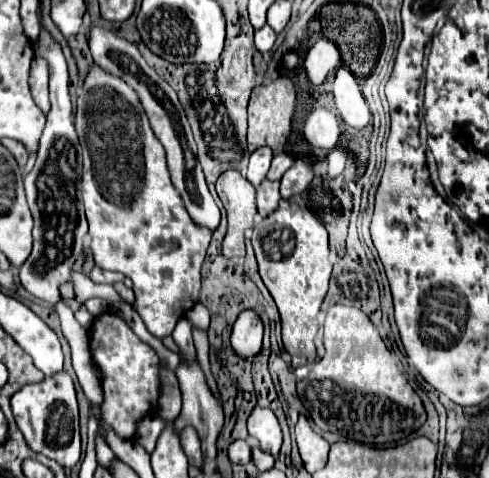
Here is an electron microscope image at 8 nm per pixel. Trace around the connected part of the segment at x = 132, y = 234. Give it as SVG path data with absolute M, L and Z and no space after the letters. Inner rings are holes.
M95 63L89 67L77 97L75 131L83 147L81 193L85 203L85 215L89 221L89 247L93 259L101 269L119 271L133 281L137 313L145 321L147 329L155 337L163 339L171 335L177 321L199 301L201 265L205 261L213 231L203 229L203 225L193 225L193 219L189 219L181 195L171 183L169 169L165 163L165 149L157 141L149 119L141 109L137 93L129 85L125 85L121 77L105 73L105 69Z

